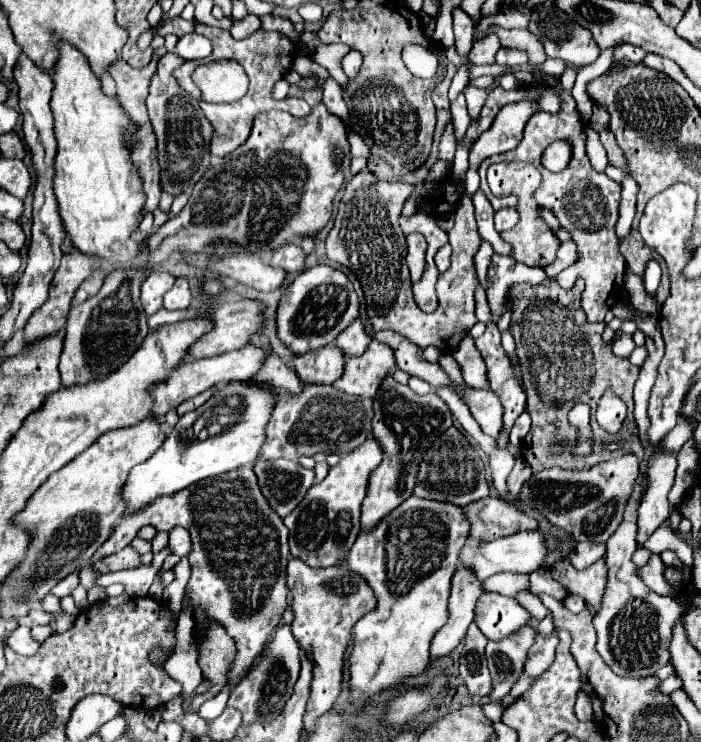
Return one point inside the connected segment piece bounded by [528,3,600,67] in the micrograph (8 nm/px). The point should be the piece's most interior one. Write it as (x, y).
(562, 38)

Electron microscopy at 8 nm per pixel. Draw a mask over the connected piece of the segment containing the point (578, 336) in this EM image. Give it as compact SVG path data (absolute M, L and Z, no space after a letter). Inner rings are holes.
M548 279L540 287L514 285L510 289L510 299L514 305L510 331L516 339L516 355L522 369L522 383L528 395L526 411L532 417L532 429L530 429L532 443L528 449L530 453L526 453L526 459L534 473L538 473L540 469L556 467L556 465L564 469L570 469L570 467L588 469L600 461L608 461L612 457L622 455L622 449L620 451L606 449L606 445L616 441L616 437L610 433L604 433L594 419L596 405L602 399L604 391L612 391L616 397L620 397L628 405L626 425L632 425L632 419L634 419L632 389L634 389L634 381L638 379L638 367L634 367L628 359L616 357L612 353L612 347L602 341L604 323L594 323L594 325L588 323L580 307L580 293L582 293L580 289L564 291L552 279ZM580 401L592 407L590 425L598 443L598 453L582 459L574 457L570 463L564 455L554 457L550 453L550 445L552 445L552 433L554 431L564 433L564 427L570 425L566 415Z

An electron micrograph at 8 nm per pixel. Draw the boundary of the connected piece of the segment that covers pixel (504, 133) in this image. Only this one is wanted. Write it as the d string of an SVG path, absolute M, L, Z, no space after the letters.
M546 89L544 95L540 97L540 101L522 101L522 103L512 103L512 105L506 105L504 109L500 109L492 127L488 131L484 131L480 135L480 141L476 141L476 145L470 149L470 169L466 173L466 193L468 193L468 197L474 197L474 193L478 191L478 165L480 165L480 161L484 161L484 157L492 157L492 155L500 155L500 153L508 153L508 151L516 149L518 143L522 141L524 125L536 109L556 111L558 107L560 107L560 101L554 95L554 89Z

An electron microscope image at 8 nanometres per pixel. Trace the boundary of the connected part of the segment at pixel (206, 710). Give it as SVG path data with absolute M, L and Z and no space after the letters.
M230 686L223 687L216 696L202 704L198 711L198 715L206 721L218 717L226 708L232 689L233 687Z

